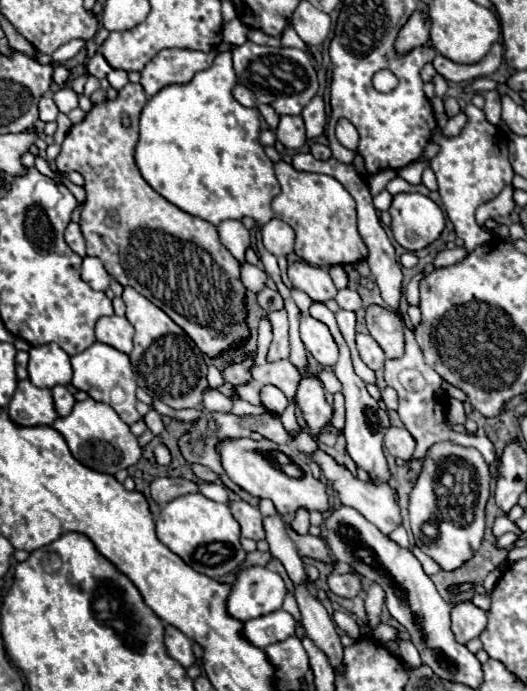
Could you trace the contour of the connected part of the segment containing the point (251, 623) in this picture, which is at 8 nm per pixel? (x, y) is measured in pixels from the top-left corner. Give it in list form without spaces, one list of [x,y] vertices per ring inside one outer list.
[[[285,610],[243,622],[243,638],[257,648],[265,648],[289,636],[293,636],[293,616]]]

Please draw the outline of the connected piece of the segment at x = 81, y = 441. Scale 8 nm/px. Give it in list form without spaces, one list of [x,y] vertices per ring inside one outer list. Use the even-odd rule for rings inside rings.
[[[91,398],[75,402],[73,412],[69,416],[57,418],[53,422],[53,428],[65,438],[73,458],[91,470],[103,474],[115,474],[121,468],[137,464],[137,460],[141,458],[141,448],[137,444],[137,438],[129,432],[129,426],[119,418],[119,414],[109,404]]]

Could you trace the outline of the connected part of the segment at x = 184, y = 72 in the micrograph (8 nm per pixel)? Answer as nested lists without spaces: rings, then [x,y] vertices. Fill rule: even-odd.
[[[169,48],[153,56],[141,72],[141,86],[147,96],[157,94],[169,84],[185,84],[197,72],[207,70],[215,60],[215,52],[193,52]]]

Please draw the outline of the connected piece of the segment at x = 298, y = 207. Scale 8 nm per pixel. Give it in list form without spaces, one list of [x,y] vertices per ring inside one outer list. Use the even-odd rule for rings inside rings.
[[[287,162],[275,164],[275,176],[281,184],[281,194],[273,198],[271,206],[275,218],[287,222],[295,234],[295,254],[319,268],[355,264],[367,258],[367,246],[357,232],[355,200],[351,194],[331,176],[297,172]]]

